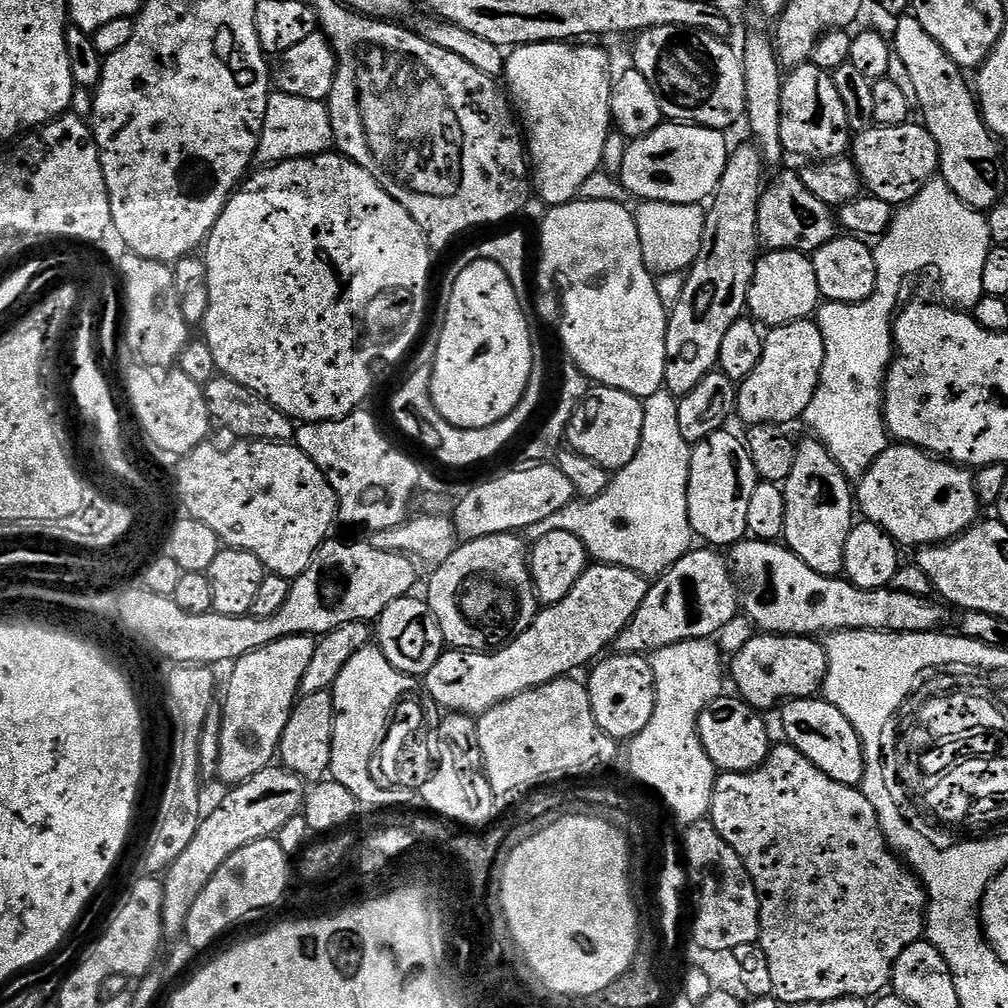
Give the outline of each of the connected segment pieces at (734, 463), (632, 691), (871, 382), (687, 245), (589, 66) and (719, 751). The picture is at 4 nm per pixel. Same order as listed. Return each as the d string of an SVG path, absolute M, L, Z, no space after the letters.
M728 431L710 434L710 438L693 447L688 483L688 517L692 531L699 539L700 536L704 539L701 541L705 545L720 550L738 544L748 536L746 513L750 510L750 497L758 483L747 443Z
M608 654L592 670L592 677L586 680L586 687L598 726L602 726L606 735L614 737L617 742L631 740L640 733L642 726L646 726L646 722L650 722L650 714L654 714L656 683L651 663L640 654Z
M934 178L893 215L887 232L875 241L878 278L874 294L853 304L819 305L814 319L822 330L826 358L818 390L802 420L812 427L811 435L826 446L849 481L859 481L890 447L888 427L884 425L884 378L894 355L892 325L901 303L904 279L923 268L937 268L944 279L943 299L960 310L975 309L985 295L982 270L992 247L987 215L962 202L943 178Z
M646 200L635 205L634 215L638 226L638 238L642 242L642 258L652 275L657 278L672 276L675 272L687 273L692 263L702 250L702 234L704 233L704 204L675 204L674 202L658 202Z
M553 42L551 44L521 44L513 47L507 53L504 65L503 79L508 80L506 92L514 105L515 115L522 125L523 135L526 137L526 155L530 161L530 184L535 195L543 200L545 205L555 206L557 204L571 204L573 200L581 195L584 183L597 171L601 171L604 162L604 151L606 150L606 138L613 131L612 123L612 85L614 83L614 72L608 69L608 56L600 48L591 48L588 42Z
M736 694L719 696L702 710L698 718L702 746L706 746L706 754L710 754L720 772L749 772L766 759L770 751L768 728L760 716L763 715Z

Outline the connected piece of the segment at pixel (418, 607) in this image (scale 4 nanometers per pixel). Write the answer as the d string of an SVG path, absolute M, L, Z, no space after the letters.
M415 595L403 596L400 600L390 602L386 610L381 614L374 632L380 635L378 646L390 658L390 662L399 672L405 672L408 676L423 678L429 670L438 662L438 658L446 651L444 635L434 618L432 609L423 599L415 600Z

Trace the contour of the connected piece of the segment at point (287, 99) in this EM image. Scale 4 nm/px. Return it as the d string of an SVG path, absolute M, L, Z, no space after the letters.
M279 90L269 95L258 153L265 165L281 164L283 160L303 160L305 156L323 156L333 144L332 123L325 101L298 98Z

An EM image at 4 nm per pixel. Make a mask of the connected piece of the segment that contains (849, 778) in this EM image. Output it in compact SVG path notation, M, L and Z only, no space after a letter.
M809 698L787 701L779 712L780 724L784 727L783 739L806 754L806 758L810 758L810 762L814 762L814 766L818 766L822 774L851 788L863 785L864 747L854 726L846 720L841 710L823 698Z

